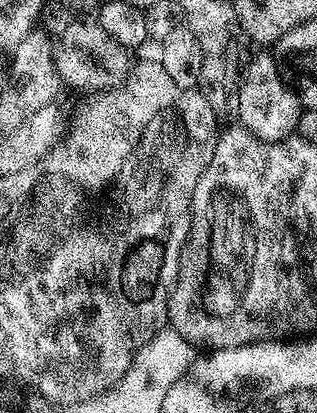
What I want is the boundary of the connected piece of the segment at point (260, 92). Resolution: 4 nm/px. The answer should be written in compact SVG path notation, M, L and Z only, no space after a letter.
M274 54L255 55L246 60L237 84L238 122L262 143L280 143L296 130L301 104L294 91L279 77Z

